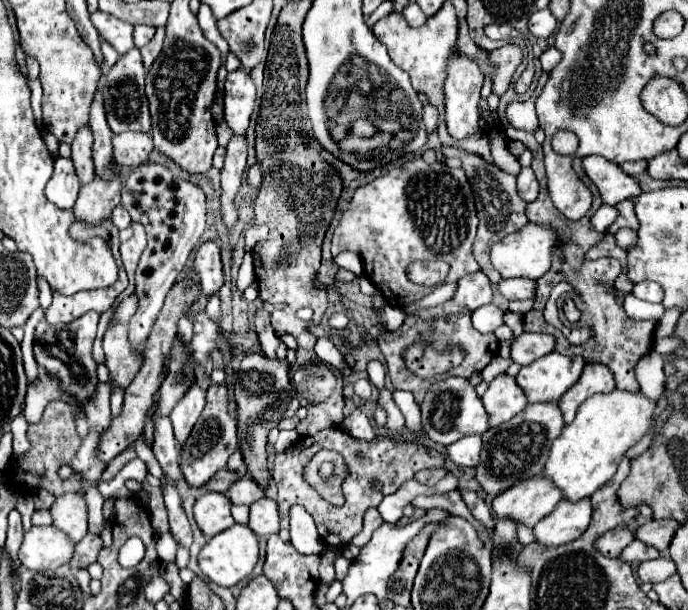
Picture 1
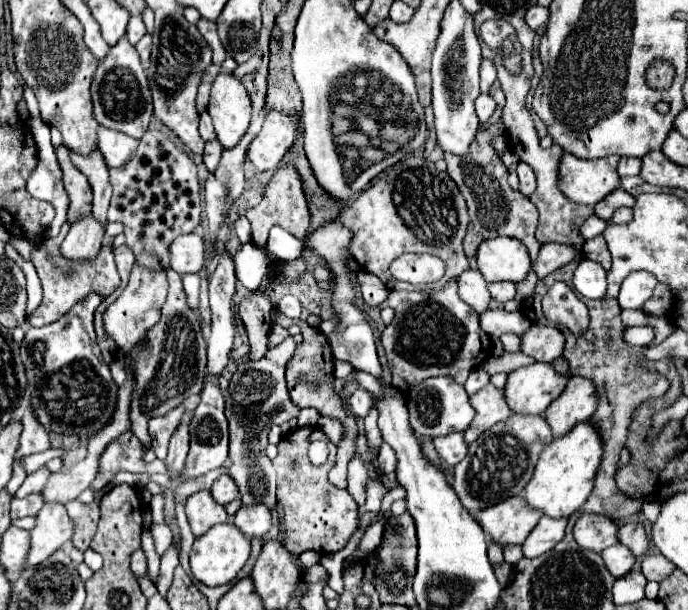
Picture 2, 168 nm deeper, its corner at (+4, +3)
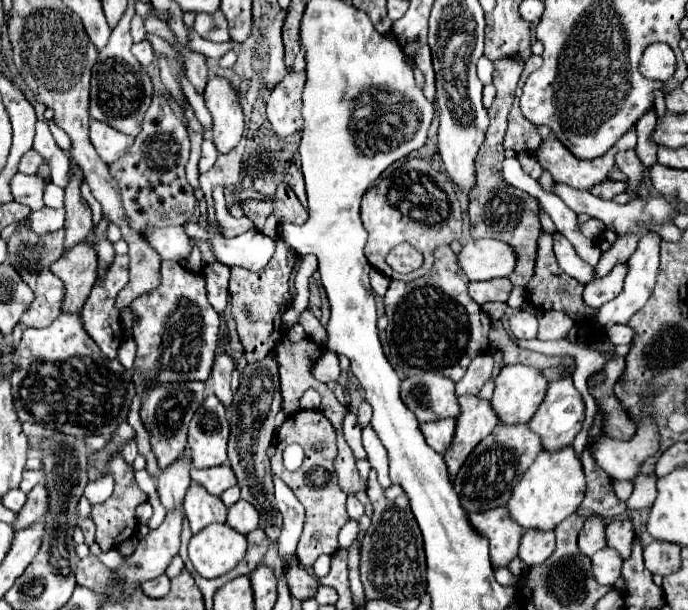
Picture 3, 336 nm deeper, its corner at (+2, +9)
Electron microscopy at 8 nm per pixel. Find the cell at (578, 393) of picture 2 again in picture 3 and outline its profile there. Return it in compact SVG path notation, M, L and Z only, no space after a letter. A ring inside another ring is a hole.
M563 378L563 380L555 380L549 384L547 396L545 396L543 404L539 406L539 410L535 412L535 416L531 418L529 428L541 436L545 450L559 450L573 442L573 438L579 434L583 422L585 422L585 402L583 402L581 394L577 392L573 380Z

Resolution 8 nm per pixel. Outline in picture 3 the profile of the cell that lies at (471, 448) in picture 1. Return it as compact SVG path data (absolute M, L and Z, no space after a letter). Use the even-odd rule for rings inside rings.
M437 420L433 424L421 424L421 430L427 444L435 452L445 454L455 436L455 420Z

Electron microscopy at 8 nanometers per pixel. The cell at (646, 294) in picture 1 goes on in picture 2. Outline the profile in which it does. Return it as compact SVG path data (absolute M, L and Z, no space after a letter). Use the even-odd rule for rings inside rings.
M637 270L623 280L617 302L621 308L639 310L653 296L655 286L657 286L657 278L653 278L653 274L649 274L645 270L641 270L641 272Z

